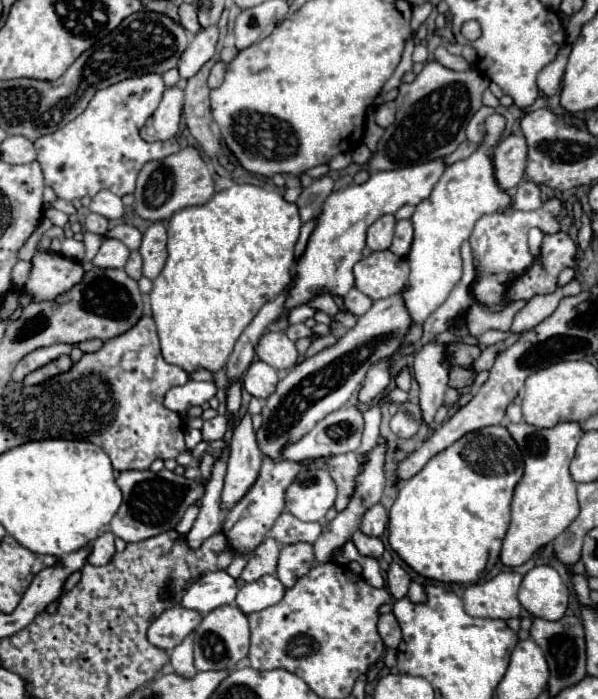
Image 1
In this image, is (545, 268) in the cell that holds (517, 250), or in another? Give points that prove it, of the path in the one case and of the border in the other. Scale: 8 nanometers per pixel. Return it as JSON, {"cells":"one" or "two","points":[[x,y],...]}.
{"cells":"two","points":[[509,302],[507,302],[507,294],[513,282],[517,278],[522,277],[532,267],[536,259]]}

